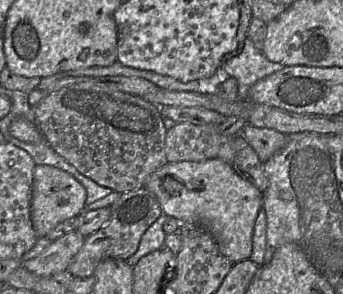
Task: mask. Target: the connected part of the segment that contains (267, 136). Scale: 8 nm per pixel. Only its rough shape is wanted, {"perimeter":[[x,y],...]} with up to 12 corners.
{"perimeter":[[243,127],[243,136],[263,163],[282,149],[287,134]]}

